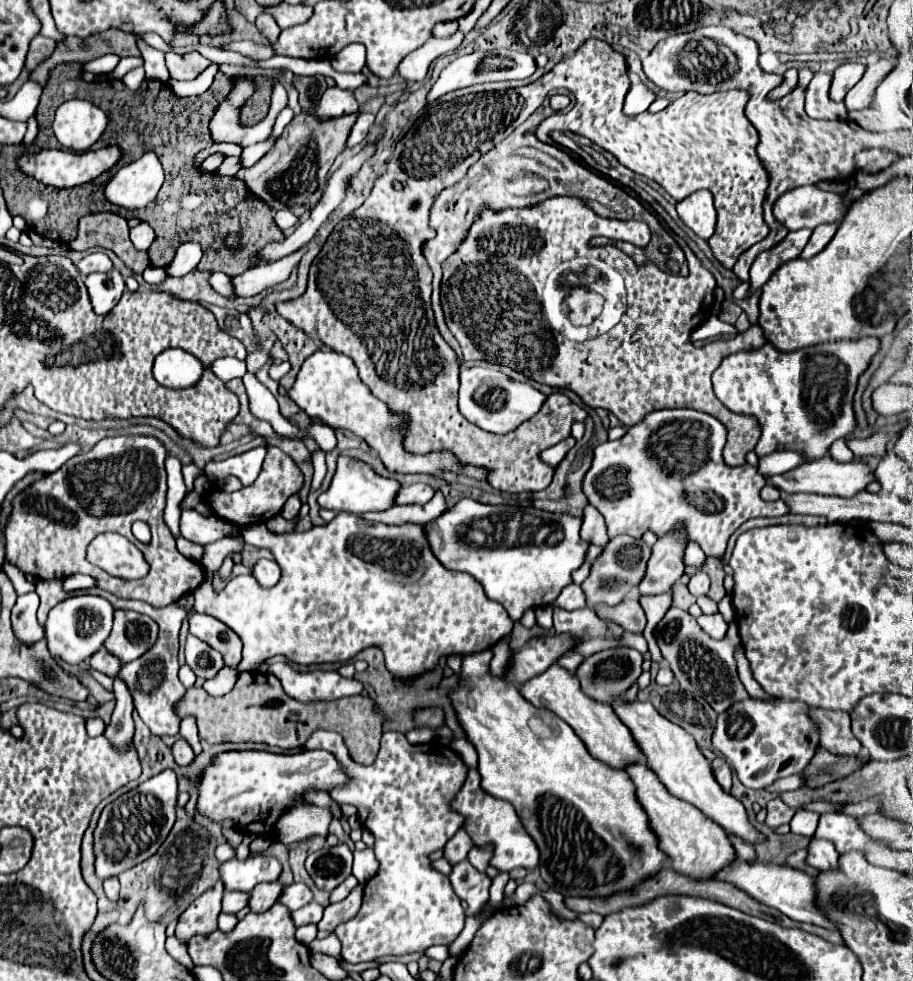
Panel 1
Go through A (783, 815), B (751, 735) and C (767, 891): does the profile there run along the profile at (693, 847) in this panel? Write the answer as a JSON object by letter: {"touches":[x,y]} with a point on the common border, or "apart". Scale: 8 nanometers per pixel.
{"A":"apart","B":"apart","C":{"touches":[724,866]}}

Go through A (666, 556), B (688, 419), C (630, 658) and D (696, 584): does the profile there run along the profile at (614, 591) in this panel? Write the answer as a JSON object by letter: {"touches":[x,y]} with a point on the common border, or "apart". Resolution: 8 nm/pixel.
{"A":{"touches":[646,566]},"B":{"touches":[626,535]},"C":"apart","D":"apart"}

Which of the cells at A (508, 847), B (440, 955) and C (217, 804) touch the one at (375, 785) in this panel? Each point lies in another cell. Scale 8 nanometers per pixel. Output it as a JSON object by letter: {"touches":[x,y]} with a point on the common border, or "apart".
{"A":{"touches":[453,797]},"B":{"touches":[435,944]},"C":{"touches":[336,761]}}

